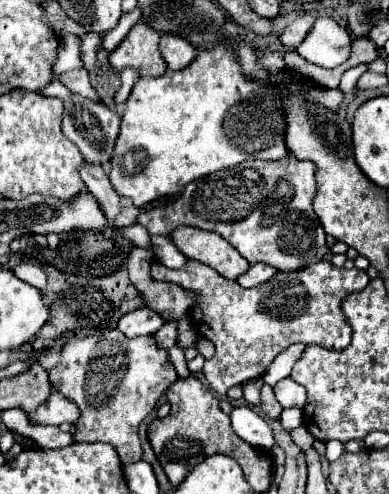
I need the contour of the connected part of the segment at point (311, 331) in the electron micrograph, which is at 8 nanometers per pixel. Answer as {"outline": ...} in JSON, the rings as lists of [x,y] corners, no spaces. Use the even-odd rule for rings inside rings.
{"outline":[[[191,259],[183,269],[169,269],[153,261],[151,277],[201,293],[201,301],[193,305],[191,315],[195,331],[215,345],[215,355],[211,361],[205,361],[203,375],[221,397],[225,397],[229,387],[261,377],[277,353],[293,343],[343,351],[351,341],[351,327],[341,313],[341,301],[349,293],[363,291],[369,283],[365,271],[335,267],[329,261],[291,273],[277,271],[267,283],[251,289],[243,289],[237,281],[225,279],[209,265]]]}

